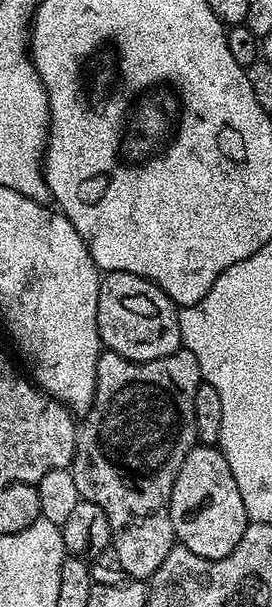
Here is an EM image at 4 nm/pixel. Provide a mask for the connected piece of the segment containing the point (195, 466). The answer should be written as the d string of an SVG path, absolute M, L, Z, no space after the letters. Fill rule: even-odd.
M198 444L183 460L183 468L179 468L179 476L175 476L175 484L171 488L169 515L176 541L195 552L195 556L210 558L212 562L227 556L233 551L235 544L243 540L243 532L250 523L249 517L243 508L243 496L239 496L239 484L235 484L231 467L216 445Z

